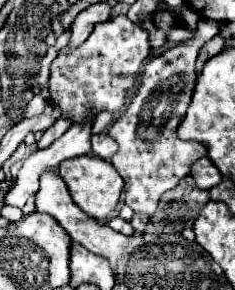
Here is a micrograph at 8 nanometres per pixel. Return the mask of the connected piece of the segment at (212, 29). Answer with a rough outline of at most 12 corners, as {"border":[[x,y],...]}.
{"border":[[216,33],[154,55],[130,107],[108,129],[124,203],[152,217],[162,193],[206,155],[176,129]]}

